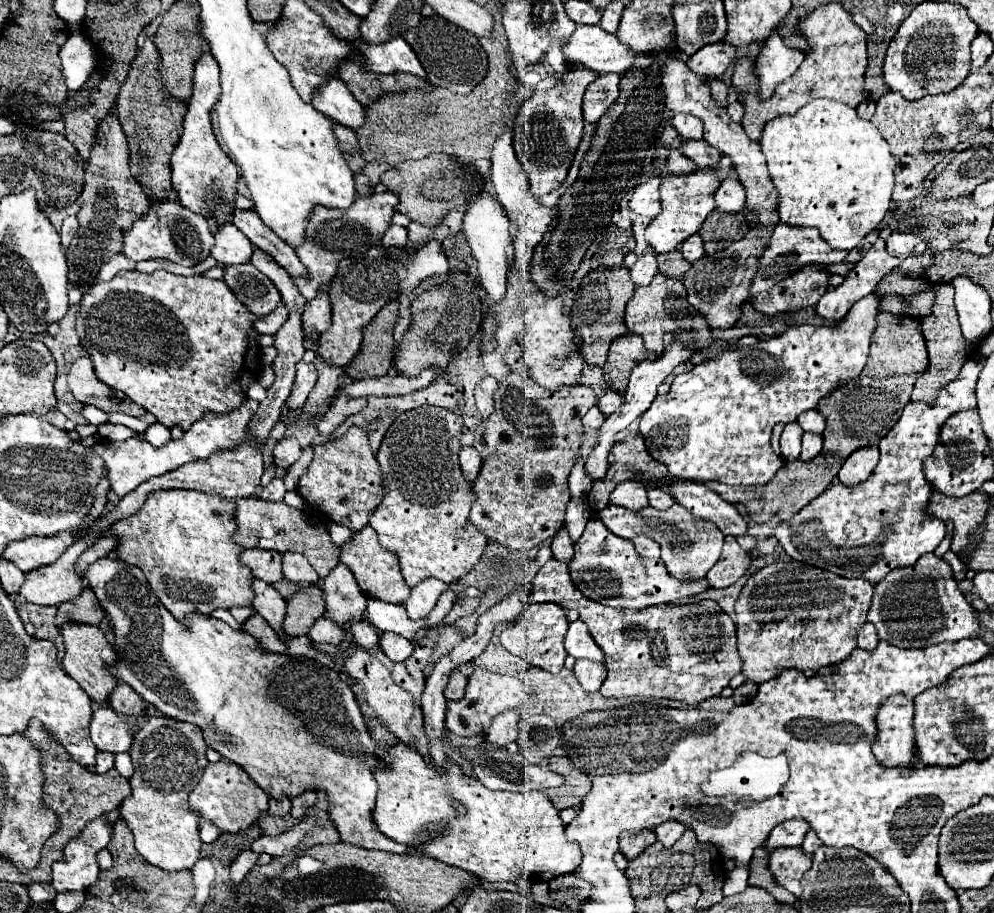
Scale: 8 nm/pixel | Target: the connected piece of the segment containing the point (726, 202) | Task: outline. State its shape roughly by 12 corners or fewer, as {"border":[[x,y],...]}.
{"border":[[734,173],[716,191],[716,207],[744,209],[746,191]]}

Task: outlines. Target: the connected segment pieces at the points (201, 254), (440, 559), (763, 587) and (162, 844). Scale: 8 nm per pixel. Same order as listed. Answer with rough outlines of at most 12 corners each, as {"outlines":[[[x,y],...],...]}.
{"outlines":[[[156,201],[124,233],[132,261],[192,267],[214,235],[176,201]],[[402,413],[370,515],[408,587],[454,583],[486,535],[458,465],[460,415]],[[774,561],[736,601],[742,673],[856,649],[874,585]],[[150,717],[120,815],[164,871],[200,859],[200,729]]]}

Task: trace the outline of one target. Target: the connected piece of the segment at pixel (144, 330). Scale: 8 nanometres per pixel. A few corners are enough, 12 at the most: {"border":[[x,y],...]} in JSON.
{"border":[[126,271],[76,317],[168,429],[240,409],[260,333],[224,281]]}

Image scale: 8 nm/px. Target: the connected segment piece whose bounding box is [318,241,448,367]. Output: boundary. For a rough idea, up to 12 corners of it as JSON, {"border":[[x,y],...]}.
{"border":[[438,241],[372,247],[330,281],[320,359],[344,367],[376,313],[448,271]]}

